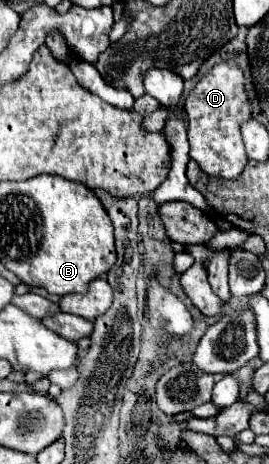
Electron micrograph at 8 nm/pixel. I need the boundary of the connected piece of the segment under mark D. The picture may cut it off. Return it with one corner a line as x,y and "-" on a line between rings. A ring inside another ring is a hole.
233,61
215,65
185,99
185,112
188,119
187,135
191,145
191,159
195,159
207,175
223,179
237,177
247,163
239,125
251,117
241,69

